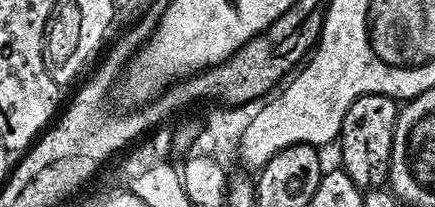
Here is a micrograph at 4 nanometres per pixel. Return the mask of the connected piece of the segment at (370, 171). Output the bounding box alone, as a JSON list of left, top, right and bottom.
[341,94,399,191]

